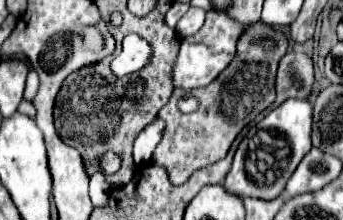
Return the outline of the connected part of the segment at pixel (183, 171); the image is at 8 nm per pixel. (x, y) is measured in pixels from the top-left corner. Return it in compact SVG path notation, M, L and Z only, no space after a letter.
M281 31L267 35L277 39L275 51L265 53L257 47L249 47L243 35L235 59L223 69L223 75L219 75L219 79L215 79L215 83L209 83L207 87L197 87L189 91L199 99L199 109L195 113L185 115L177 109L177 99L181 97L179 93L183 93L183 89L175 89L167 105L159 111L159 117L165 119L167 127L161 143L155 149L153 163L167 169L171 183L181 185L191 177L193 171L223 159L241 129L275 101L275 71L279 59L287 53L289 41Z

